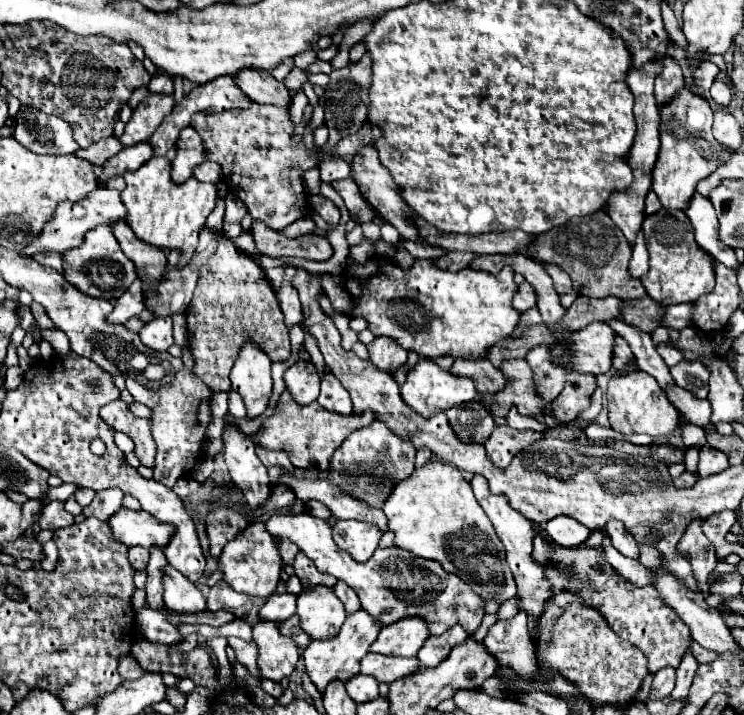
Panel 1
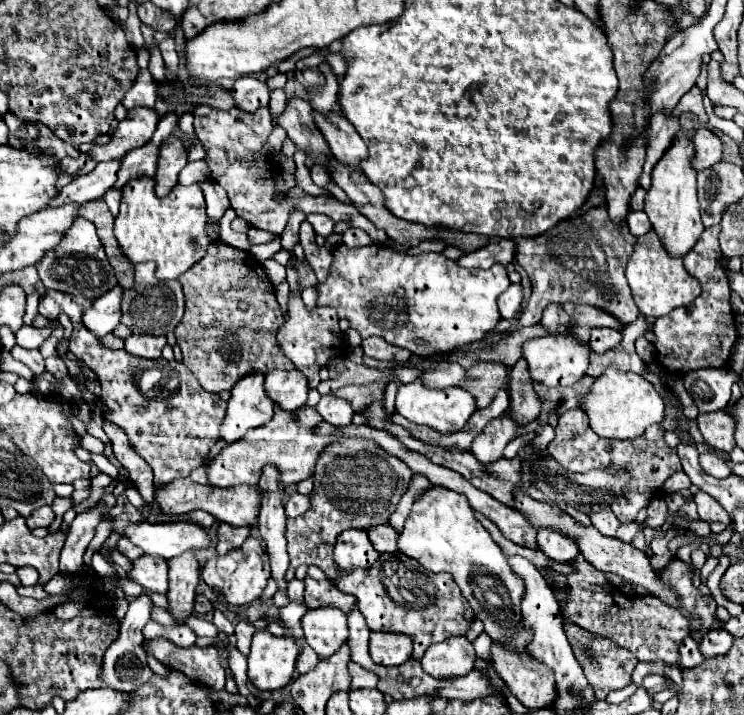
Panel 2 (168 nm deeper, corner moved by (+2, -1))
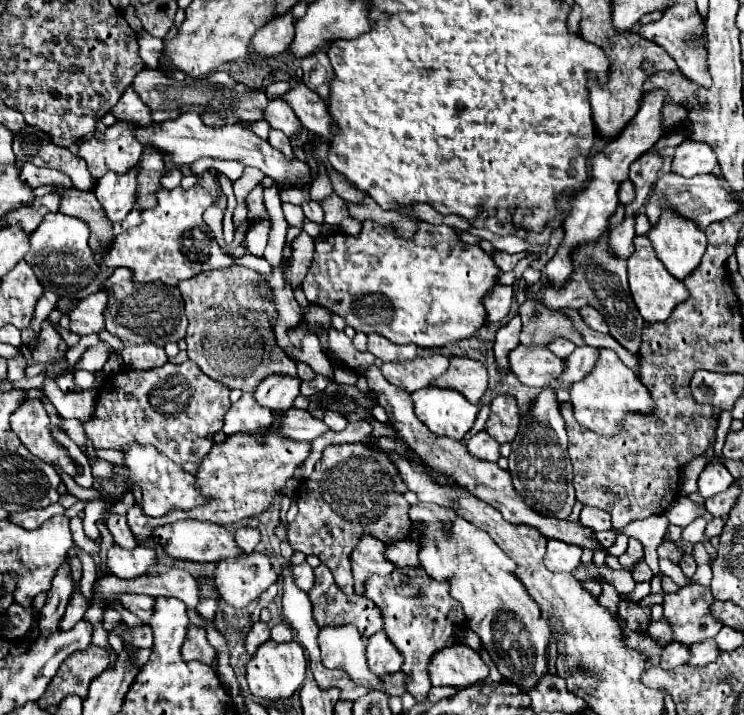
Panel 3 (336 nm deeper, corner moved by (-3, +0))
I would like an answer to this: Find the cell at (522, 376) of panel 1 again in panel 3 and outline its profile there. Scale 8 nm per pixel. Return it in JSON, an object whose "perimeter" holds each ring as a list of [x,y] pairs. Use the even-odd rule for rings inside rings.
{"perimeter":[[[451,357],[449,371],[443,377],[437,377],[433,385],[455,389],[477,405],[487,391],[487,379],[487,367],[481,361],[469,357]]]}

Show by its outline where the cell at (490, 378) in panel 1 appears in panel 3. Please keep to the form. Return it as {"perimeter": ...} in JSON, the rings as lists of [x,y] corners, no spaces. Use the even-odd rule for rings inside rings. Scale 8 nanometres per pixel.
{"perimeter":[[[447,355],[417,357],[413,361],[405,361],[405,363],[383,363],[383,367],[381,367],[383,377],[389,383],[393,383],[409,393],[429,387],[437,377],[441,377],[445,373],[445,369],[449,369]]]}

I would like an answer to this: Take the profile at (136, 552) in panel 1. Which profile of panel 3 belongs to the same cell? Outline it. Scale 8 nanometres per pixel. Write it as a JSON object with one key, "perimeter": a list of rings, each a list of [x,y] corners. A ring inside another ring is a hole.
{"perimeter":[[[117,515],[109,517],[107,519],[107,529],[111,531],[111,535],[113,535],[113,539],[115,539],[115,543],[119,547],[123,547],[123,549],[135,549],[139,545],[137,539],[135,539],[135,535],[129,529],[125,517],[117,517]]]}

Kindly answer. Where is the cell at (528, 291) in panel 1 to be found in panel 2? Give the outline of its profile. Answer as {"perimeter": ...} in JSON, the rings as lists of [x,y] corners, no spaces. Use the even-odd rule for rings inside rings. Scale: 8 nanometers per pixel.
{"perimeter":[[[510,284],[510,288],[506,292],[502,292],[496,302],[498,302],[500,318],[514,318],[520,312],[522,286],[520,284]]]}

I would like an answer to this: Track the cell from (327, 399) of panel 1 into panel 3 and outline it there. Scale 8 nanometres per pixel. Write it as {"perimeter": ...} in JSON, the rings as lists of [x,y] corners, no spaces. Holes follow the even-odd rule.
{"perimeter":[[[327,411],[323,421],[329,425],[331,431],[343,431],[347,427],[347,417],[339,411]]]}

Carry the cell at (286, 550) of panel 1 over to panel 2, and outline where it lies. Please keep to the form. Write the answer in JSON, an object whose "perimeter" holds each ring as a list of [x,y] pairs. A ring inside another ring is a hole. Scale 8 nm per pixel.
{"perimeter":[[[342,438],[322,450],[312,472],[314,490],[310,494],[310,508],[302,516],[288,520],[286,538],[292,568],[302,564],[318,566],[328,580],[336,582],[338,566],[332,562],[336,536],[348,528],[370,530],[372,526],[388,524],[390,514],[396,512],[402,494],[408,490],[412,472],[402,460],[394,456],[380,458],[380,454],[384,456],[380,446],[362,438]]]}

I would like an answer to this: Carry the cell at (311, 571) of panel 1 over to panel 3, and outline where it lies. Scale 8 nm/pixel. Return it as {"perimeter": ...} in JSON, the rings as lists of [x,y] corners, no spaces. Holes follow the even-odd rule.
{"perimeter":[[[319,565],[315,569],[315,587],[309,591],[309,599],[313,603],[313,619],[317,621],[319,627],[327,627],[327,625],[355,625],[359,629],[359,633],[363,637],[371,637],[373,633],[381,631],[381,611],[377,609],[377,605],[373,605],[373,601],[369,601],[363,595],[345,595],[341,593],[341,589],[337,587],[337,583],[333,581],[331,571],[325,565]]]}

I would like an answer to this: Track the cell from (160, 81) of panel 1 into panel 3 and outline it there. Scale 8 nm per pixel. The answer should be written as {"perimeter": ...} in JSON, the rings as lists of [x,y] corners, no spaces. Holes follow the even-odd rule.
{"perimeter":[[[133,87],[125,89],[123,97],[111,109],[111,113],[121,121],[137,121],[139,125],[151,125],[153,123],[149,105],[145,105],[141,101],[141,97],[137,97],[137,93],[133,93]]]}

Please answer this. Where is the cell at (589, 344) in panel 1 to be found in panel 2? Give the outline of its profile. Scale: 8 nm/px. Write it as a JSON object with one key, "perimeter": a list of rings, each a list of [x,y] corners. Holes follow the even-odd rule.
{"perimeter":[[[570,334],[568,336],[542,336],[542,338],[532,338],[522,344],[522,358],[528,364],[530,378],[538,384],[544,386],[572,386],[578,382],[586,368],[588,368],[588,356],[590,356],[590,346],[574,340]]]}

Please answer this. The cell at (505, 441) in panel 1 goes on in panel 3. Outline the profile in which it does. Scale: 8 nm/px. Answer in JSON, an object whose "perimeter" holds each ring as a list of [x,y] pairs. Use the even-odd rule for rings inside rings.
{"perimeter":[[[479,431],[475,437],[471,437],[471,441],[467,443],[467,449],[473,457],[477,459],[489,459],[489,461],[497,461],[501,457],[499,453],[499,443],[493,441],[493,437],[489,437],[489,433],[485,431]]]}

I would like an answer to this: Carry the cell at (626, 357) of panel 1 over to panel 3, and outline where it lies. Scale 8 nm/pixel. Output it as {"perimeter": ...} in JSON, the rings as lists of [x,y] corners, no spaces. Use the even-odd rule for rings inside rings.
{"perimeter":[[[583,307],[579,309],[579,315],[583,317],[583,321],[593,329],[593,331],[599,331],[599,333],[609,333],[609,327],[605,323],[605,319],[601,317],[599,311],[595,311],[593,307]]]}

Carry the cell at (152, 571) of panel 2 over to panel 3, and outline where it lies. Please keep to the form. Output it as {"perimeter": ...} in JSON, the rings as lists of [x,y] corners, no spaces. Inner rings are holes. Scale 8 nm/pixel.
{"perimeter":[[[139,545],[133,551],[121,549],[121,547],[111,547],[107,551],[107,567],[113,575],[121,579],[133,579],[147,575],[155,565],[157,565],[157,553],[153,547]]]}

